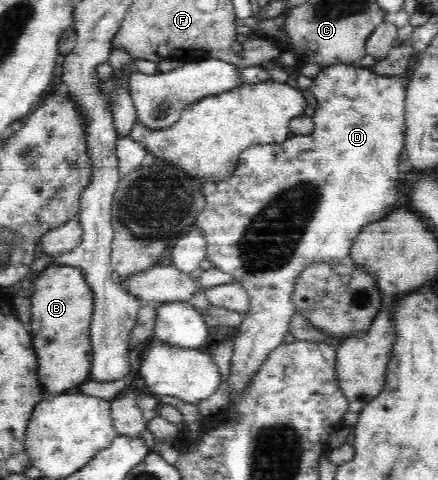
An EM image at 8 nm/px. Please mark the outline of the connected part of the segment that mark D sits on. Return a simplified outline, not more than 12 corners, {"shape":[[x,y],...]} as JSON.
{"shape":[[343,63],[315,128],[247,147],[194,226],[250,296],[229,386],[297,274],[397,200],[411,70]]}

